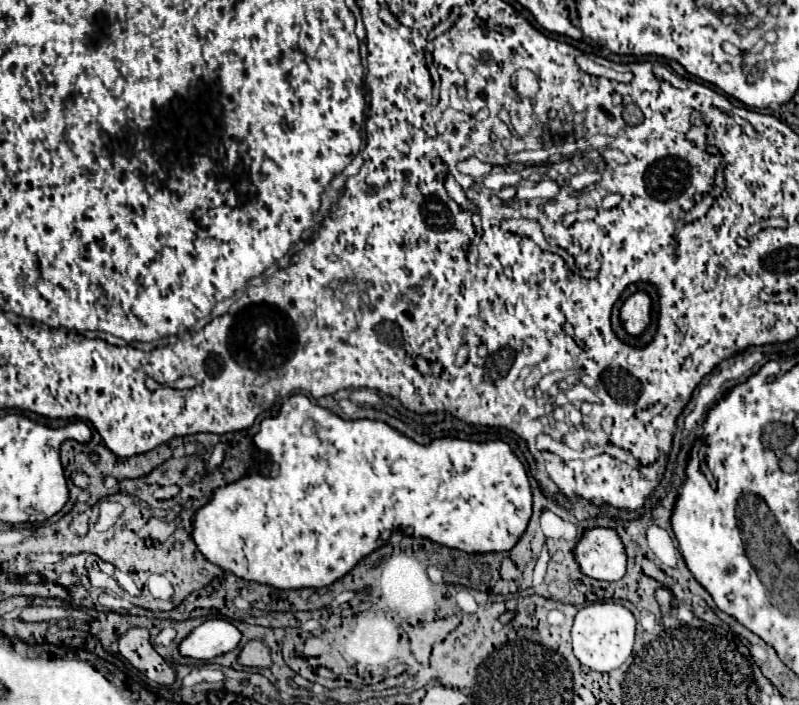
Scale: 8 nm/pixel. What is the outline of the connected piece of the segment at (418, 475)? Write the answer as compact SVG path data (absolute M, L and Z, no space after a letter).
M293 394L289 396L283 404L277 416L269 416L261 420L259 432L253 436L253 444L259 452L265 452L267 460L273 464L273 468L279 468L279 474L263 474L257 466L253 466L239 482L225 484L223 488L215 488L211 502L201 506L193 514L193 542L197 550L215 566L223 568L225 572L233 572L235 576L243 580L253 580L259 584L273 586L277 590L290 590L301 588L323 588L333 584L335 580L343 578L361 558L371 554L379 547L378 537L387 541L392 532L382 530L385 528L395 528L395 526L411 526L415 538L427 538L437 544L445 544L449 548L461 548L463 552L507 552L511 550L521 536L527 530L529 518L531 518L531 486L529 478L525 472L525 466L521 460L515 456L515 452L505 444L503 440L487 440L487 442L471 442L471 440L459 440L459 438L437 438L431 440L427 446L417 444L415 440L407 438L403 432L395 430L387 422L377 422L377 420L345 420L331 412L329 408L323 408L315 402L311 402L305 394Z

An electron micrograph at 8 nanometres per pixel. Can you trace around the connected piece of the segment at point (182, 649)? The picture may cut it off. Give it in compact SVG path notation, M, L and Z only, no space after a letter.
M215 618L197 626L179 644L179 654L193 660L213 660L231 652L241 640L241 632L227 620Z

